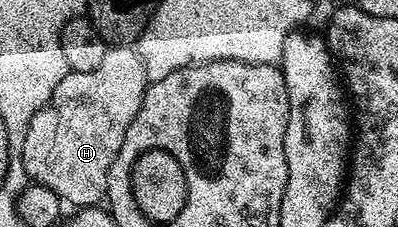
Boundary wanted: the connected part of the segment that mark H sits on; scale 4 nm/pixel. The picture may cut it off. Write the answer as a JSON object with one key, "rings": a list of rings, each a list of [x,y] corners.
{"rings":[[[131,46],[108,47],[105,58],[102,60],[101,66],[97,66],[97,70],[85,70],[84,72],[64,71],[61,82],[57,82],[57,90],[53,90],[53,98],[44,108],[37,110],[37,114],[33,114],[33,122],[29,122],[29,134],[25,134],[25,142],[21,145],[23,171],[26,172],[28,181],[40,184],[41,186],[47,186],[49,190],[53,190],[53,194],[59,196],[64,205],[71,206],[71,204],[75,204],[74,207],[76,209],[90,208],[98,205],[107,195],[109,170],[116,167],[117,161],[124,151],[127,142],[127,131],[133,122],[133,118],[137,118],[137,110],[141,108],[142,98],[147,93],[148,83],[143,59],[139,56],[138,51]]]}

